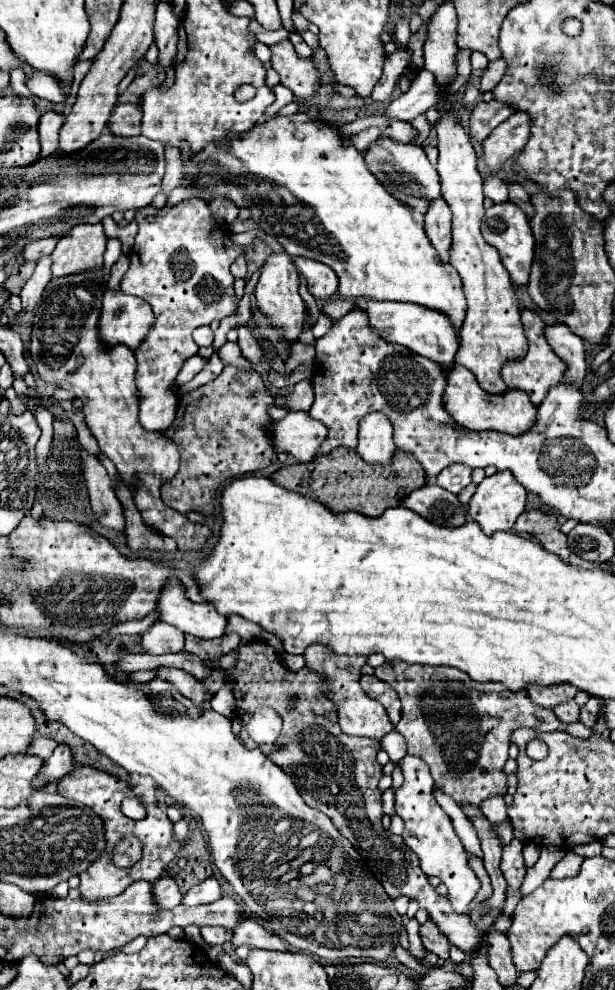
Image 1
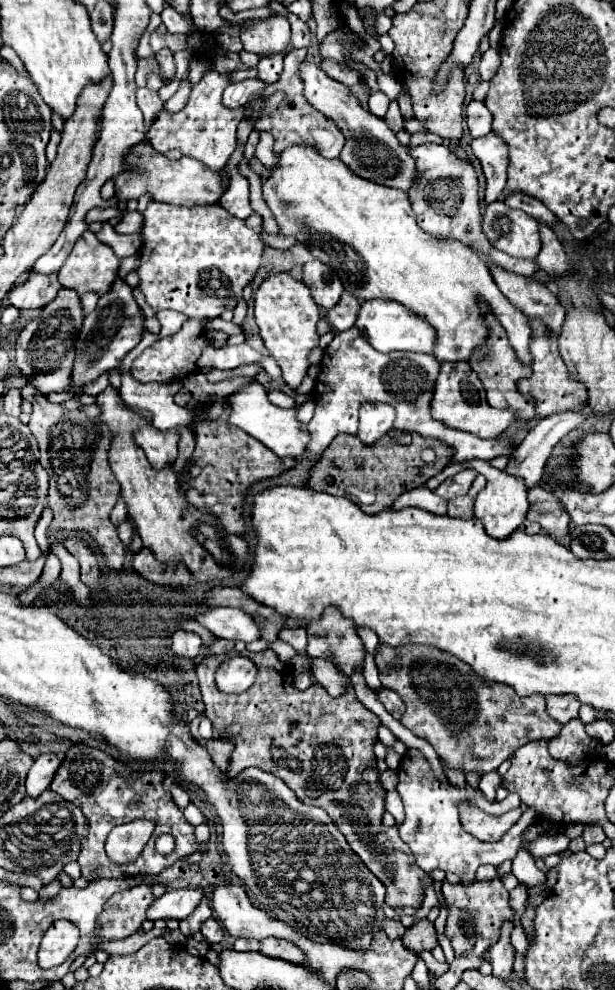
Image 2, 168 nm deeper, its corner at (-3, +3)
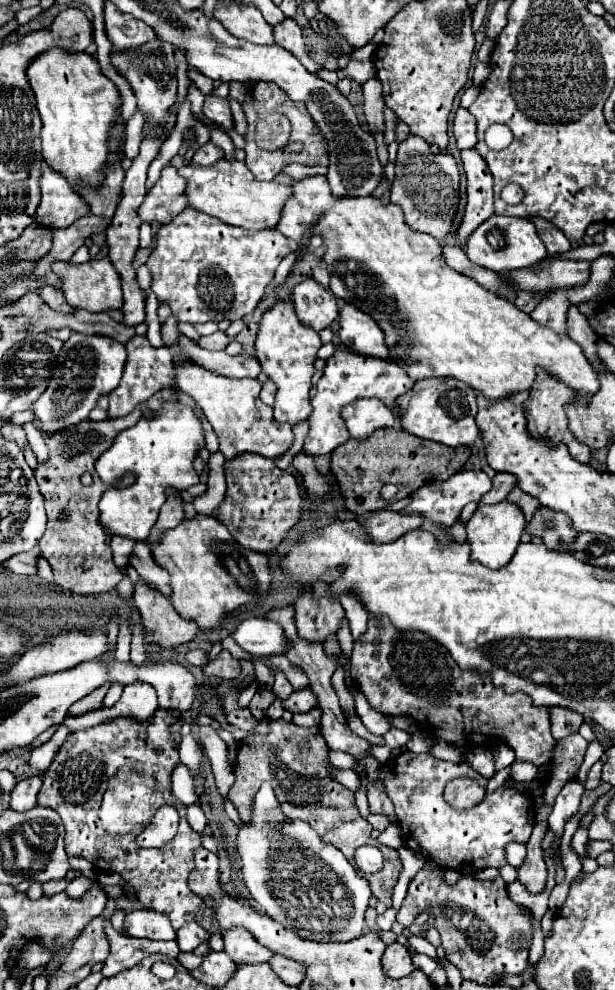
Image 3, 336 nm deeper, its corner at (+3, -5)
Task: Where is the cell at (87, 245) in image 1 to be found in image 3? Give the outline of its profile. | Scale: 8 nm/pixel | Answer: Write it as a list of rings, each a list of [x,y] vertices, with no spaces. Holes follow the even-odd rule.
[[[92,259],[92,261],[82,263],[82,265],[56,261],[56,263],[52,263],[52,271],[58,273],[64,279],[62,291],[64,291],[64,297],[68,299],[68,303],[72,307],[86,309],[86,311],[92,311],[92,313],[102,313],[102,311],[122,307],[120,275],[116,275],[116,269],[112,267],[110,259]]]

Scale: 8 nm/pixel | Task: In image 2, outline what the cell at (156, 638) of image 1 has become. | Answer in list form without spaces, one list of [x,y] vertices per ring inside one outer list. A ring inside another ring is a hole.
[[[178,629],[178,631],[174,631],[174,633],[170,635],[170,639],[172,639],[172,647],[170,647],[170,649],[172,649],[174,655],[178,655],[178,657],[188,657],[188,659],[198,657],[202,641],[200,641],[200,637],[198,637],[196,633],[188,633],[188,631]]]

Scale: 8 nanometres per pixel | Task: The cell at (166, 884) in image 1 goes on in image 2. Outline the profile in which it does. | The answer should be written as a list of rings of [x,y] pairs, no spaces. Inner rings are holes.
[[[142,883],[120,891],[110,901],[106,901],[102,915],[98,917],[98,925],[102,927],[102,941],[122,939],[140,931],[140,925],[146,919],[146,911],[156,899],[158,897],[154,895],[154,885]]]

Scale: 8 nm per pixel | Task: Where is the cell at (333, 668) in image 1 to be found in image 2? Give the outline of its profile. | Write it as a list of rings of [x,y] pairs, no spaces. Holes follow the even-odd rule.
[[[326,609],[326,615],[310,623],[306,631],[310,657],[332,661],[348,677],[362,673],[366,649],[350,619],[344,619],[336,609]]]

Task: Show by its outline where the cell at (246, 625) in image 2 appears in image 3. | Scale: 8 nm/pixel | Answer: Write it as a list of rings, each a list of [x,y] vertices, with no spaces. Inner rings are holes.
[[[258,617],[242,621],[232,637],[252,655],[282,655],[290,647],[290,639],[284,635],[284,629],[276,621]]]

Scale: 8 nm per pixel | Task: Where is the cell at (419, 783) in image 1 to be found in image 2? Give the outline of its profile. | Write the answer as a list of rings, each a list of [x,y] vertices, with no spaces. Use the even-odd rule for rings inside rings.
[[[408,749],[402,765],[400,765],[400,781],[398,781],[398,793],[402,797],[404,809],[406,809],[406,819],[400,825],[400,837],[402,841],[406,841],[406,845],[412,849],[416,865],[420,869],[434,871],[434,869],[442,869],[446,873],[454,873],[460,877],[462,885],[470,885],[476,883],[476,869],[480,863],[492,863],[492,865],[500,865],[506,859],[514,859],[516,851],[520,847],[520,835],[522,831],[536,823],[536,813],[530,809],[524,809],[522,817],[518,819],[518,823],[514,823],[514,827],[496,843],[486,843],[480,841],[476,837],[472,837],[470,833],[464,831],[462,823],[460,823],[460,815],[458,815],[458,803],[470,803],[476,807],[480,807],[482,811],[490,813],[490,815],[502,815],[511,811],[513,803],[502,803],[494,801],[490,803],[480,791],[472,789],[470,785],[464,789],[456,789],[452,785],[440,785],[440,781],[436,779],[436,775],[430,771],[430,765],[426,761],[426,757],[418,751],[418,749]]]

